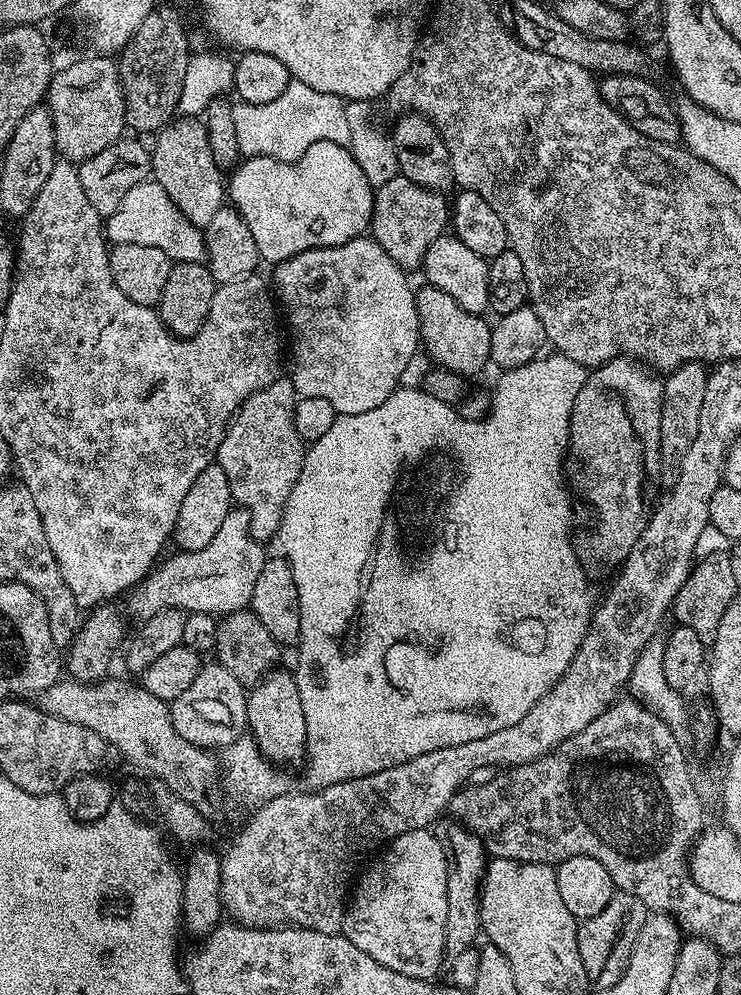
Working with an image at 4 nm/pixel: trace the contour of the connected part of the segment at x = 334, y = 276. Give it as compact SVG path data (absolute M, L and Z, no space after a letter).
M362 235L342 246L306 250L275 265L273 272L276 273L270 280L275 295L292 327L290 379L297 397L326 398L326 402L330 402L342 416L366 414L366 410L382 406L382 402L401 387L404 348L410 347L412 340L414 344L414 329L418 324L416 294L413 285L408 285L404 277L407 276L405 269L399 268L376 240Z

